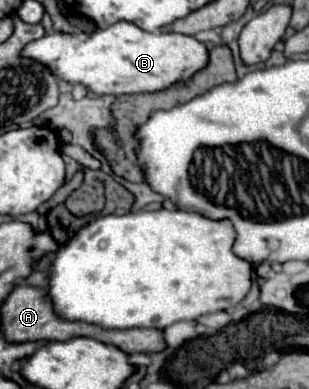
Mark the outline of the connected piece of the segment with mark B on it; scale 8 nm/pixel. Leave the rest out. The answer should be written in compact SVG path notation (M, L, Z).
M120 21L92 35L86 35L86 33L44 35L42 39L28 43L22 55L32 57L40 61L42 65L50 67L58 79L86 85L96 95L126 95L126 93L130 95L130 93L140 93L140 91L164 91L164 87L172 87L172 83L180 83L180 79L192 79L192 75L196 75L196 71L202 71L204 63L208 63L208 45L190 35L148 33L128 21Z

